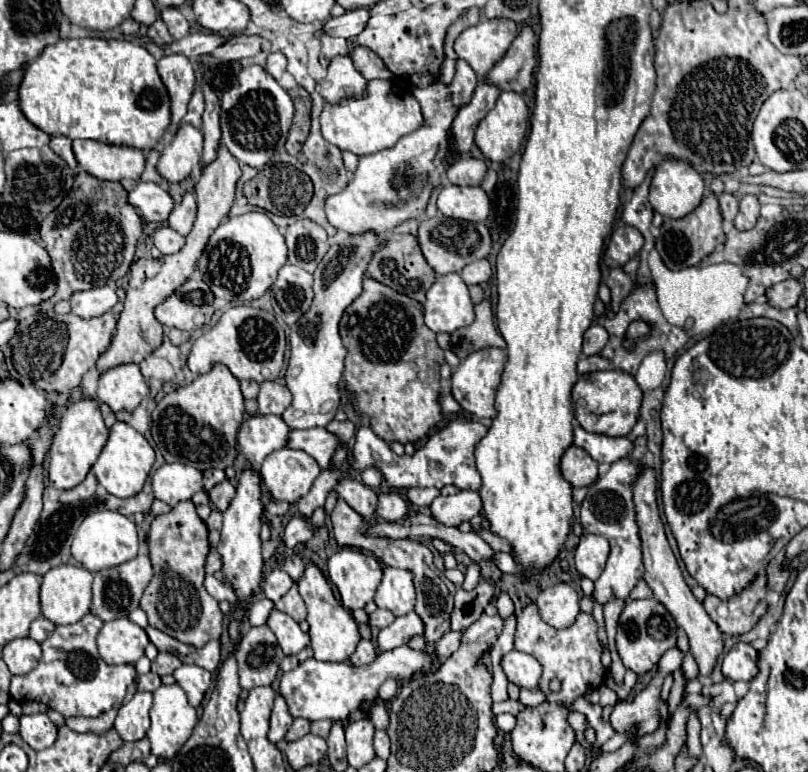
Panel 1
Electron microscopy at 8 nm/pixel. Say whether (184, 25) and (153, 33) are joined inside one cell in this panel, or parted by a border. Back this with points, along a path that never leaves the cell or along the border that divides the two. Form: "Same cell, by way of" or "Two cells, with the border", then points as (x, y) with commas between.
Two cells, with the border (159, 17), (161, 17), (161, 19), (165, 22), (165, 25), (167, 26), (169, 33), (172, 35), (173, 41)

